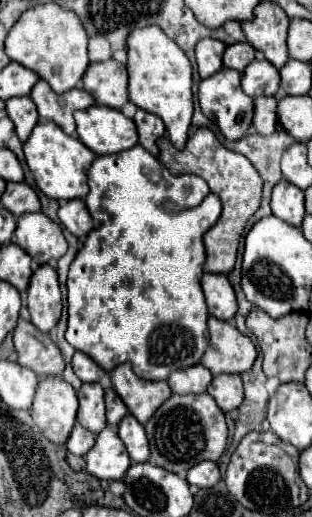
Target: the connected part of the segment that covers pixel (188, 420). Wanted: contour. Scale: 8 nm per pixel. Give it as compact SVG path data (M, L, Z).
M173 394L163 406L151 416L145 426L151 458L149 462L179 476L187 474L187 468L203 460L219 460L227 446L227 424L225 414L219 410L215 400L209 394L199 396L181 396Z

